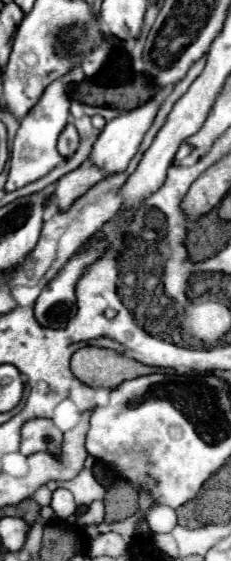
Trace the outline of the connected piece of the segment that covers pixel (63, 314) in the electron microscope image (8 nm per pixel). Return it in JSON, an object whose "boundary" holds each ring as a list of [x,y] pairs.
{"boundary":[[[99,231],[95,233],[91,239],[87,239],[87,243],[83,243],[83,247],[79,251],[75,251],[71,255],[71,259],[57,271],[57,275],[53,279],[47,281],[47,285],[41,289],[39,297],[35,299],[35,305],[33,305],[33,315],[37,319],[37,323],[41,323],[41,327],[53,327],[53,329],[65,329],[67,323],[75,317],[77,313],[77,297],[75,297],[75,285],[79,281],[79,277],[83,275],[83,271],[93,263],[97,261],[107,249],[107,241],[105,241],[105,235]]]}

